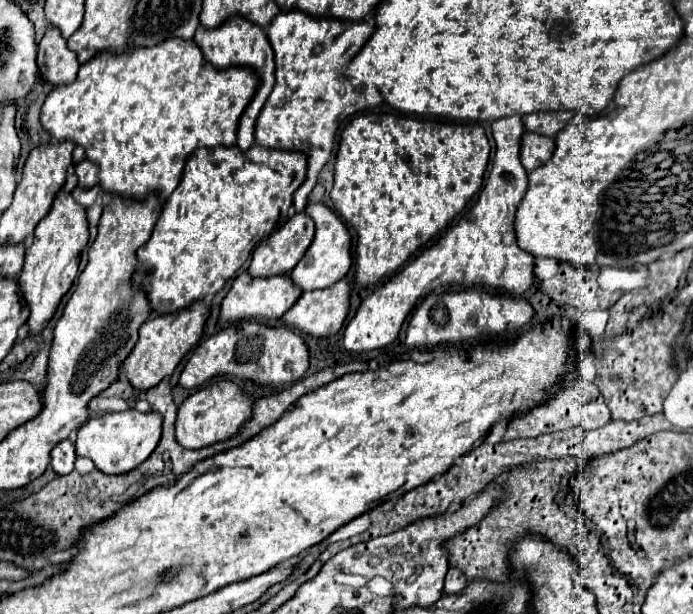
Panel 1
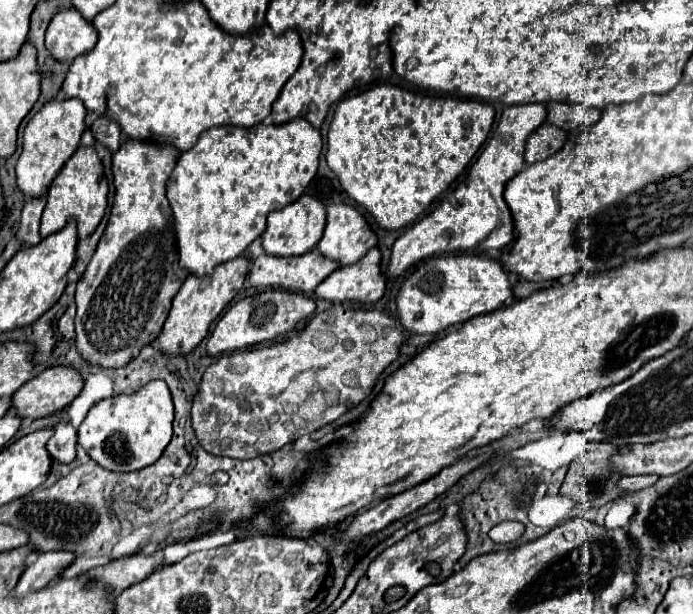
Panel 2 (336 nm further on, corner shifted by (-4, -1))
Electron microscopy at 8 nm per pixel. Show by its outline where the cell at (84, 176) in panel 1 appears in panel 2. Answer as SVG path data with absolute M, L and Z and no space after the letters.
M102 115L102 117L98 117L92 123L90 129L92 129L92 133L94 133L94 137L96 137L98 143L102 143L104 147L108 147L112 153L118 151L122 131L120 131L120 125L116 121L112 121L108 115Z

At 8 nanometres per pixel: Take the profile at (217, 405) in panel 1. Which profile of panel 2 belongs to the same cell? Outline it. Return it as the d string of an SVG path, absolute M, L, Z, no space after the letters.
M334 303L322 313L314 313L304 329L286 341L226 353L206 369L194 397L192 427L196 437L208 453L230 459L252 459L278 451L296 437L334 423L350 407L364 401L380 373L398 359L404 339L406 331L392 315L380 309L362 309L354 303Z

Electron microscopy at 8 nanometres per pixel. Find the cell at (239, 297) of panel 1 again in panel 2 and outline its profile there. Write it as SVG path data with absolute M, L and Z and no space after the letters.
M312 249L310 253L304 253L300 257L272 257L272 255L260 255L248 273L248 283L252 287L262 287L262 289L286 289L286 291L298 291L304 295L314 293L316 285L322 283L332 271L336 271L338 265L334 261L328 261L318 249Z

